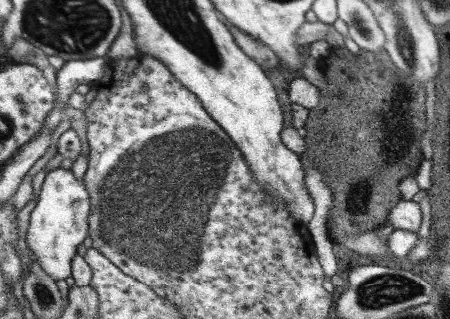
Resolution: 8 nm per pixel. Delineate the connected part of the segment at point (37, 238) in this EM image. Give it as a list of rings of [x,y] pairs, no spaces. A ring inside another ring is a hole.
[[[54,169],[46,175],[38,202],[31,212],[26,236],[28,249],[33,251],[41,268],[56,281],[72,277],[72,259],[78,251],[78,245],[82,245],[82,241],[88,237],[91,201],[88,201],[86,188],[72,171]]]

